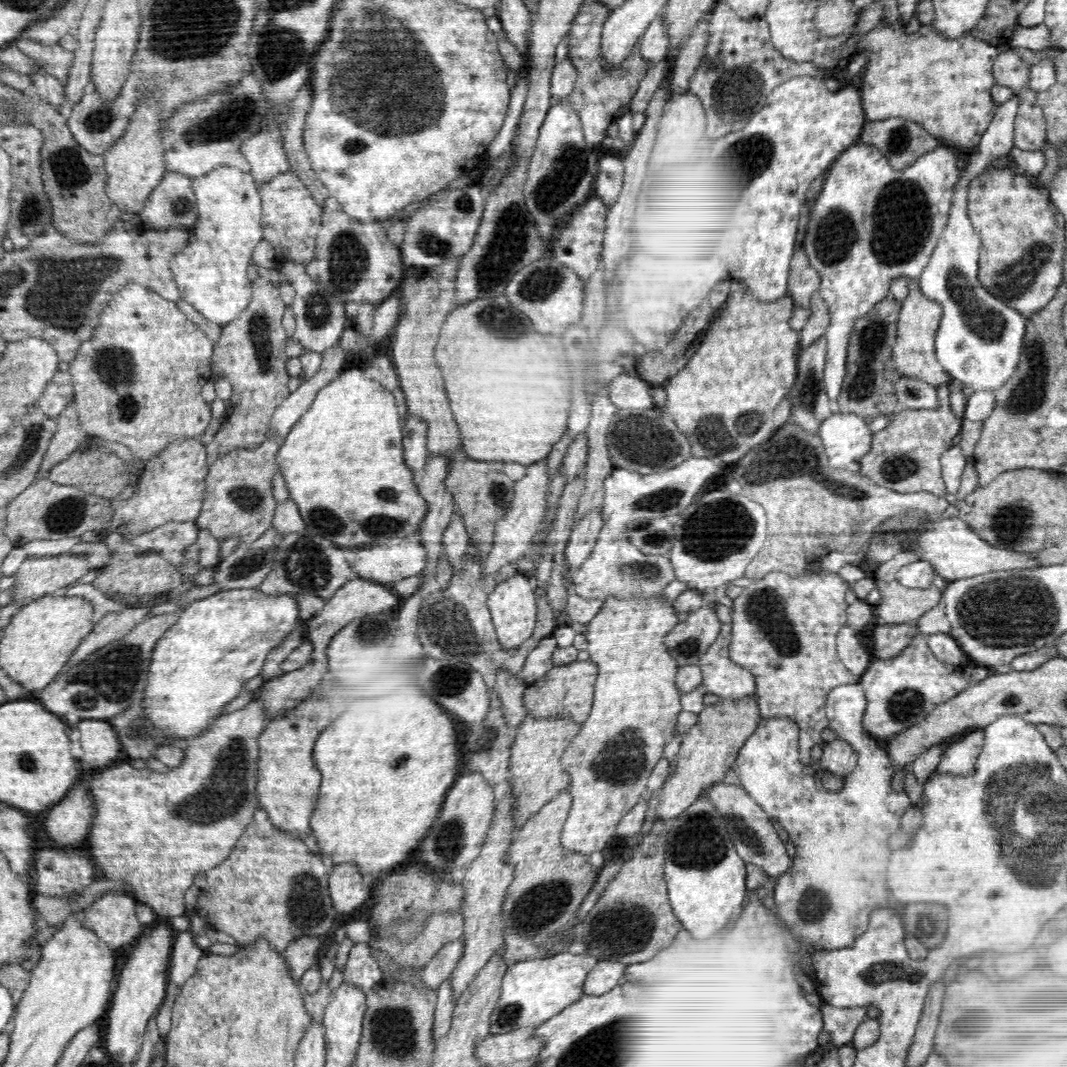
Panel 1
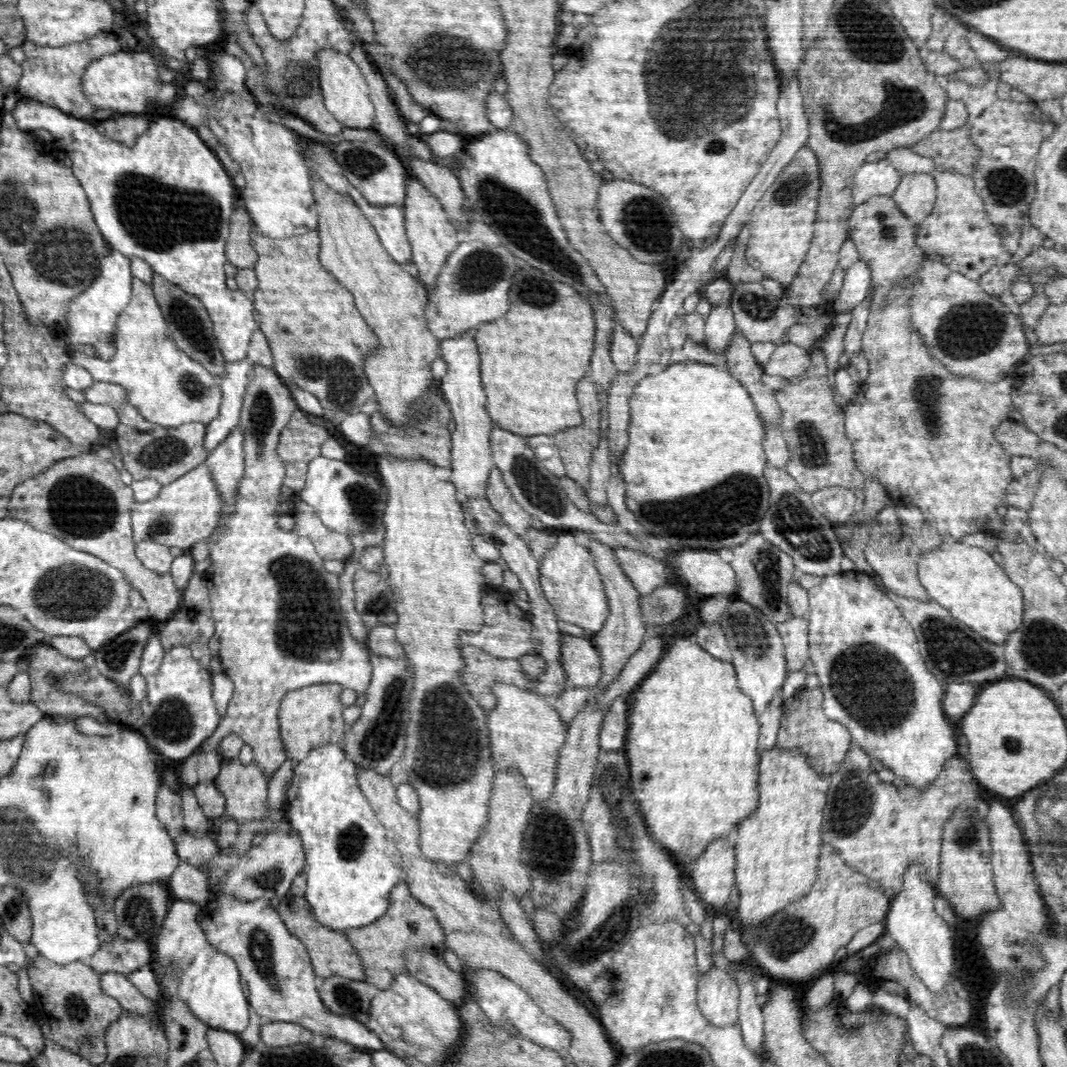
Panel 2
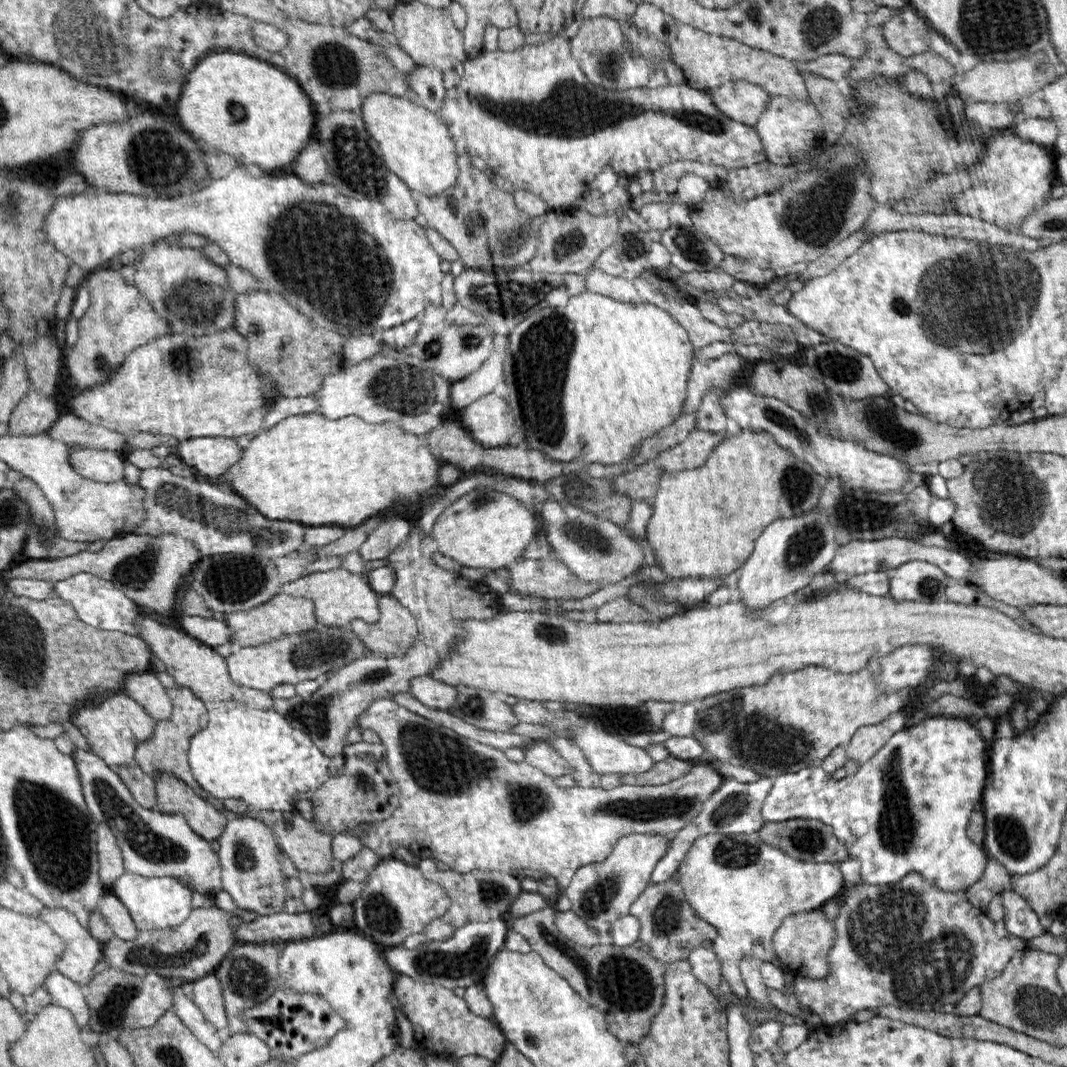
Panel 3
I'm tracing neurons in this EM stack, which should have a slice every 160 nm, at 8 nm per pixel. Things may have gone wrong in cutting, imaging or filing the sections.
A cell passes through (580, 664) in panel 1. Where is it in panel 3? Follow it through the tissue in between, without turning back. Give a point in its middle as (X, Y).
(392, 637)

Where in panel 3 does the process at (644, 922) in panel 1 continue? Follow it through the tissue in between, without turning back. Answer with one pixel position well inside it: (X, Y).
(168, 753)

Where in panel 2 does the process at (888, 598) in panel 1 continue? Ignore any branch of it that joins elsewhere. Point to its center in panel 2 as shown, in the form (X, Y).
(155, 557)

